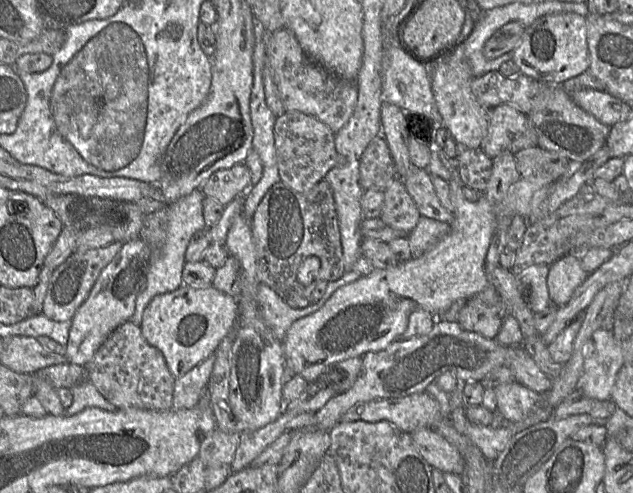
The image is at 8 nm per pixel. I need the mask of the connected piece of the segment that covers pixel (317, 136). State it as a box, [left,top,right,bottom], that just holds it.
[273,111,347,193]

